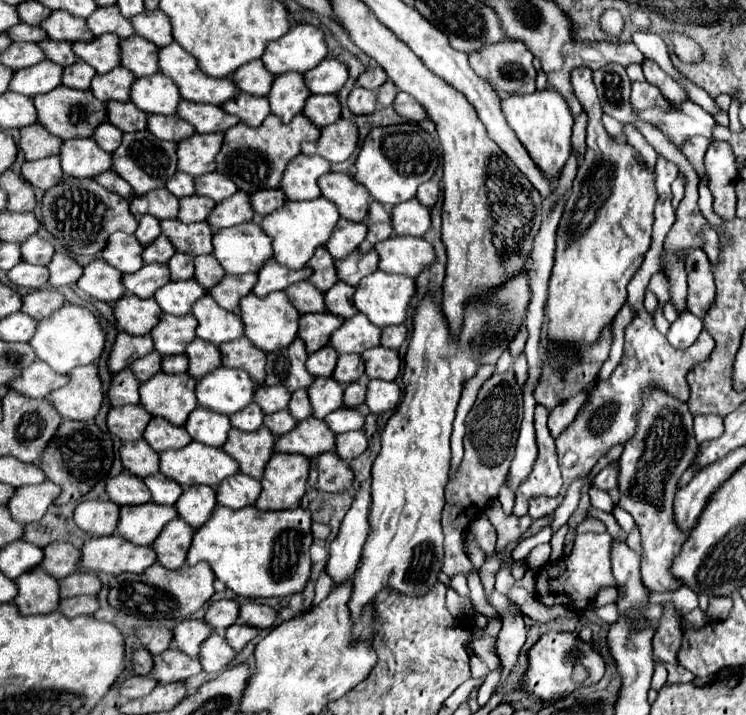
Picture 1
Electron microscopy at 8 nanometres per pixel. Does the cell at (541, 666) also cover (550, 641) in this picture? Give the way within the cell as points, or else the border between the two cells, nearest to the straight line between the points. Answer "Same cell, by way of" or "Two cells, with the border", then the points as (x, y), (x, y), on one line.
Same cell, by way of (544, 653)

